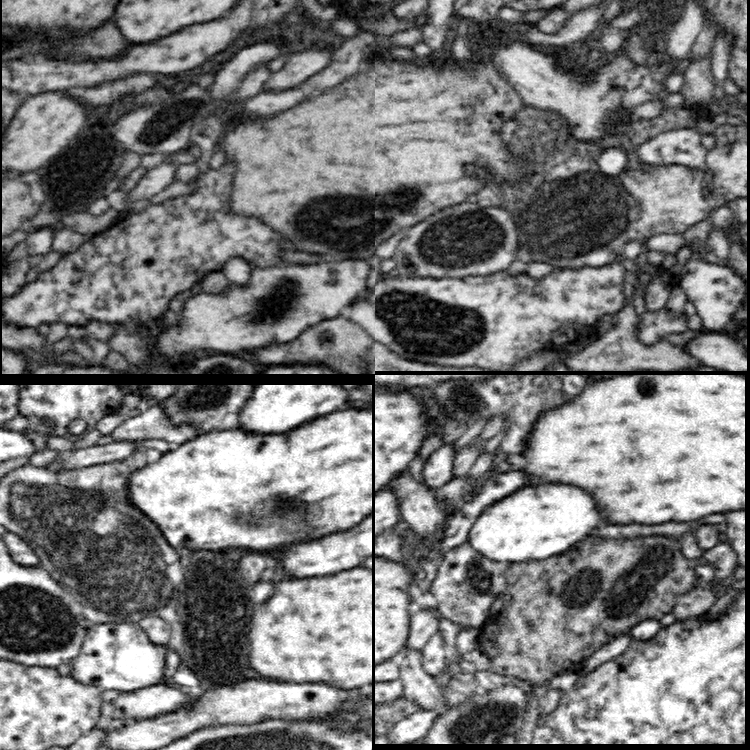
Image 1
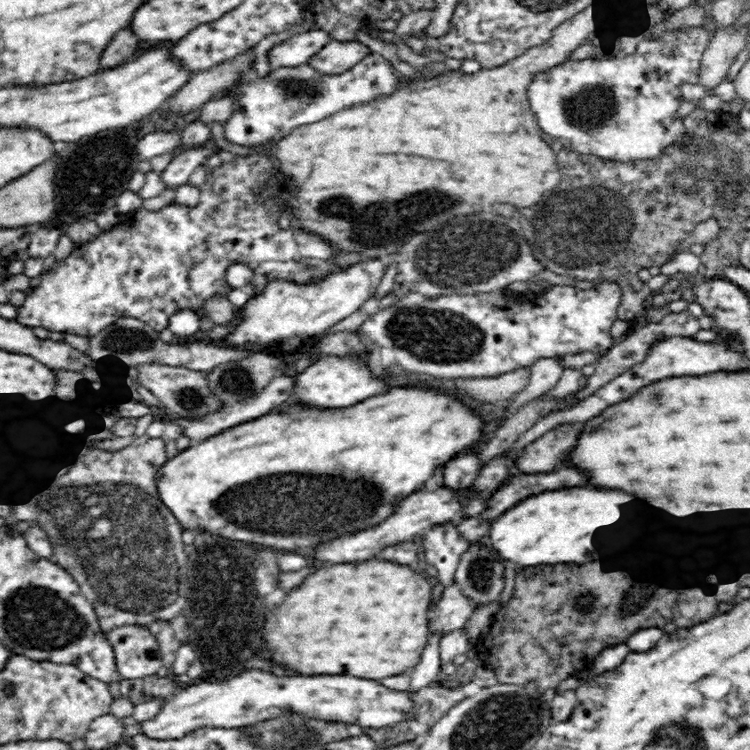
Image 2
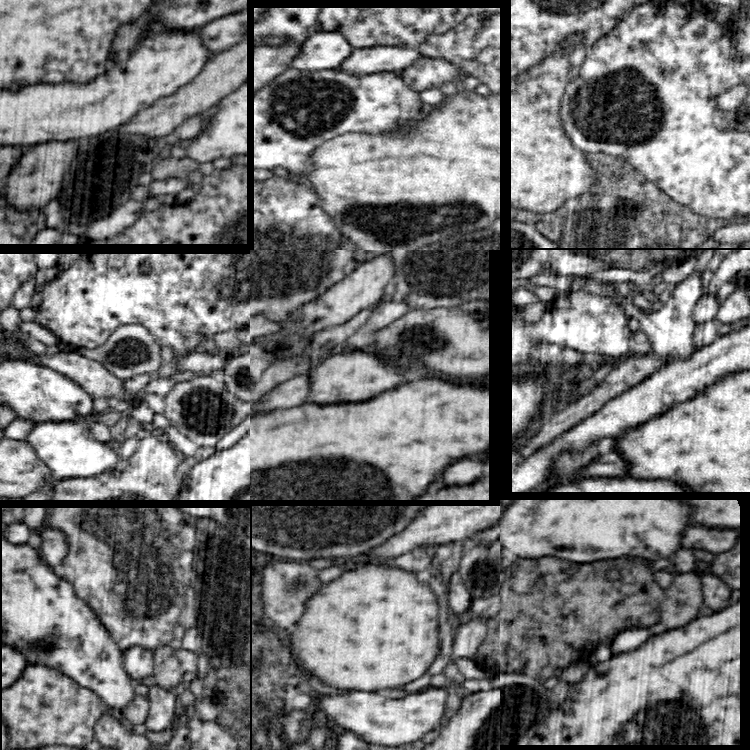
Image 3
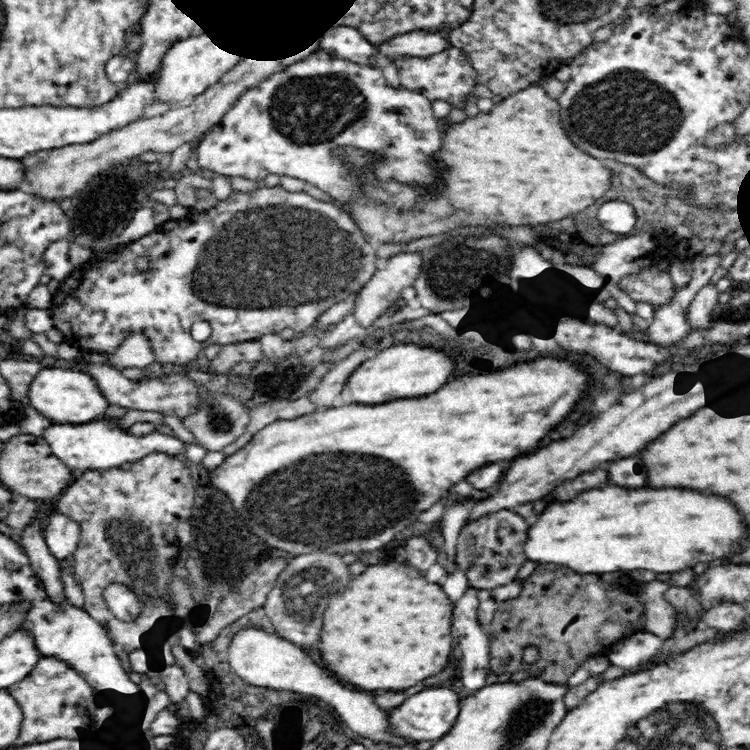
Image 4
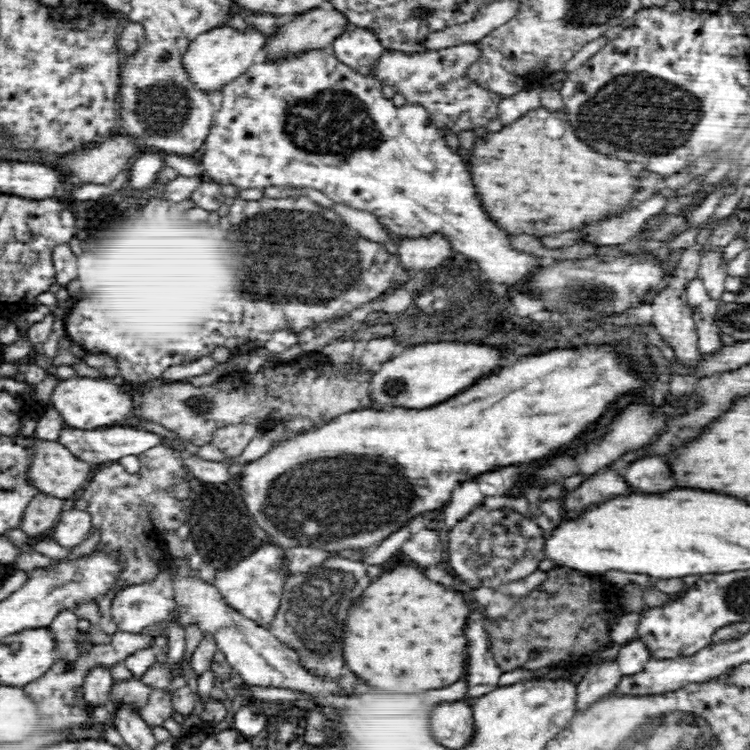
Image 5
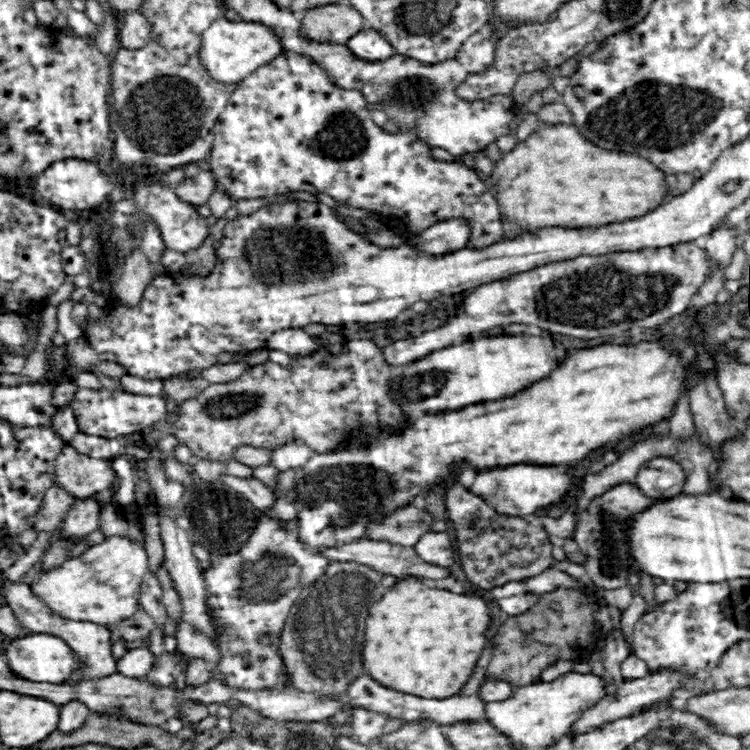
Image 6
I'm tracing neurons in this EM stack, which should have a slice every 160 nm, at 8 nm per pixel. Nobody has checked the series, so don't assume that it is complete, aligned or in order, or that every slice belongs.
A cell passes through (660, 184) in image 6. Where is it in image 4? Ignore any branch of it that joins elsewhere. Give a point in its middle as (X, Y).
(515, 167)

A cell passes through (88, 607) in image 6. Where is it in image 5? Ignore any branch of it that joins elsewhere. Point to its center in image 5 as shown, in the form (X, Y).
(44, 594)

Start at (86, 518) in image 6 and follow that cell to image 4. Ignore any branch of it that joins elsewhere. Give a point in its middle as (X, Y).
(62, 536)

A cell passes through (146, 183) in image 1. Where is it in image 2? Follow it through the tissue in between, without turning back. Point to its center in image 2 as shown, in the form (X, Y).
(177, 174)

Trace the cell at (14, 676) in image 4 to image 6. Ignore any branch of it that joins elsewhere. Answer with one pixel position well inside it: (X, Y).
(44, 658)

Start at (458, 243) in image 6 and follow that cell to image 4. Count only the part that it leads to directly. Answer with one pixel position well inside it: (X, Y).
(391, 276)

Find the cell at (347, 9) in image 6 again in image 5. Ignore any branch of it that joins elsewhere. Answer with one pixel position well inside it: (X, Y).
(315, 30)

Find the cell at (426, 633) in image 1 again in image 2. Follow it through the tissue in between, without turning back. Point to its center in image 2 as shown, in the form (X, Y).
(455, 610)

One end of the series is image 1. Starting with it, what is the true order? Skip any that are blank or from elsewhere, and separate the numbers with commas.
1, 2, 3, 4, 5, 6

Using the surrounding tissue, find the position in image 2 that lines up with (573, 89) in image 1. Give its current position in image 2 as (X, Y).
(577, 93)

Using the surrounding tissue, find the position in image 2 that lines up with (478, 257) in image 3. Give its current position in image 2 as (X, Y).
(490, 257)

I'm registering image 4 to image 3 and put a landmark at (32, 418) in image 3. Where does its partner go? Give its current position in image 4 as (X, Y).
(32, 414)

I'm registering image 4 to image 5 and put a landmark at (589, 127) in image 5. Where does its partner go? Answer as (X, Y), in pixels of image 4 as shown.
(589, 127)

